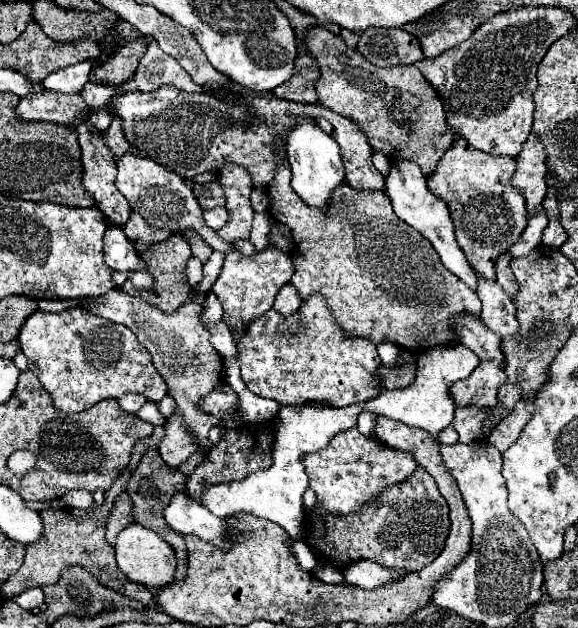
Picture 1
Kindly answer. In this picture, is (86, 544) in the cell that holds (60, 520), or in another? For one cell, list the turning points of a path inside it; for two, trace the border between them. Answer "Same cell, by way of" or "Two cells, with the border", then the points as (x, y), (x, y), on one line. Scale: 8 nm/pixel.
Same cell, by way of (71, 533)

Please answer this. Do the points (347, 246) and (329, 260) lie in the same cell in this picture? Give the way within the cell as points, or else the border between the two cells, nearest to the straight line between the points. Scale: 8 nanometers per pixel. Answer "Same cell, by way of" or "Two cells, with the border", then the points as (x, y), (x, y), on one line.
Same cell, by way of (337, 262)

